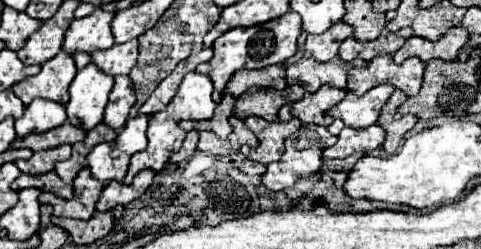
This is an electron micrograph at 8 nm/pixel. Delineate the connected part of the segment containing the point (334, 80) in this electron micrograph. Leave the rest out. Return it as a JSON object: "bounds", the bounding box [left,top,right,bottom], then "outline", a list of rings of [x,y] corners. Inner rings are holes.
{"bounds":[286,56,366,92],"outline":[[[304,56],[302,60],[286,68],[286,80],[288,84],[300,84],[306,92],[316,92],[326,84],[334,88],[346,88],[348,70],[364,64],[366,64],[364,60],[344,62],[338,56],[328,60],[326,64],[320,64],[312,56]]]}

